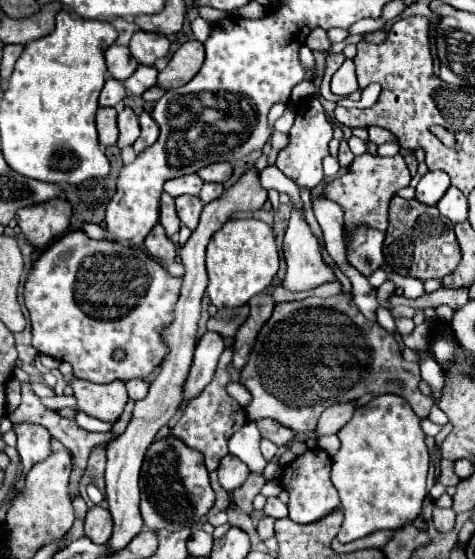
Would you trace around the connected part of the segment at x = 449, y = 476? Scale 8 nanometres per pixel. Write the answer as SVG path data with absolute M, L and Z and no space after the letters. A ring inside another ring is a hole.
M442 459L440 461L440 475L436 477L436 483L442 483L444 487L450 487L450 485L458 485L458 475L454 473L454 463L452 461L446 461Z

